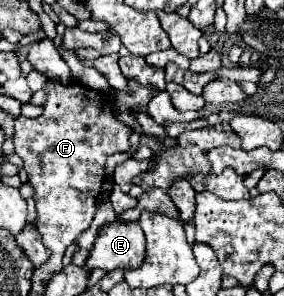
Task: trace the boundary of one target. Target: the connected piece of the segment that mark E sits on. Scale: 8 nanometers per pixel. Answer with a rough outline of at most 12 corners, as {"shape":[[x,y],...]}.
{"shape":[[139,223],[101,229],[87,267],[137,269],[145,257]]}

